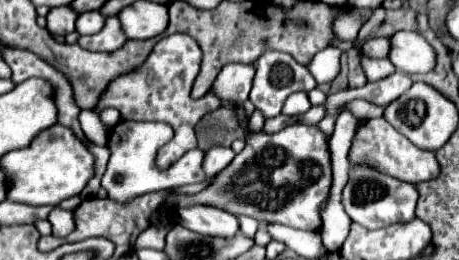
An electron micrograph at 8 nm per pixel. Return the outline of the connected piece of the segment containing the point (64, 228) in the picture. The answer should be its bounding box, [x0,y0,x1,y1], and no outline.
[49,206,75,238]

